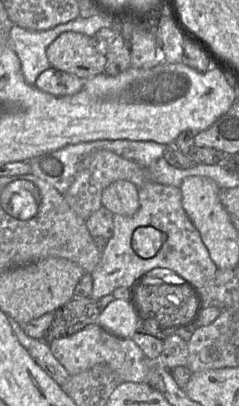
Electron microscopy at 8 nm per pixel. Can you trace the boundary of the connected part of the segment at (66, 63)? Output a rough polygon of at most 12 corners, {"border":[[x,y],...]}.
{"border":[[61,33],[50,66],[87,80],[104,73],[94,37]]}

